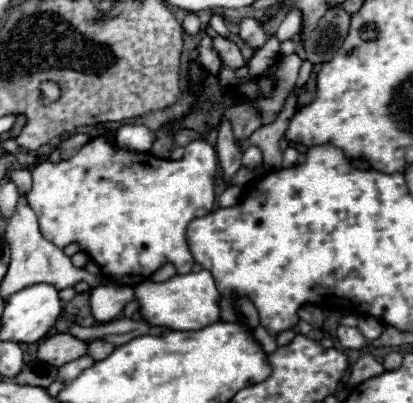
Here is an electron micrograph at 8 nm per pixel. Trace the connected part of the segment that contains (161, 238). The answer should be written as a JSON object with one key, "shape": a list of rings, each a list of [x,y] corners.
{"shape":[[[97,136],[89,140],[69,160],[61,160],[57,164],[49,160],[39,162],[31,170],[33,188],[27,200],[39,218],[43,236],[49,242],[53,242],[59,248],[65,248],[71,242],[79,242],[81,250],[99,264],[101,274],[107,280],[111,280],[111,284],[135,288],[167,262],[171,262],[177,268],[177,274],[191,272],[193,256],[187,246],[185,230],[193,218],[205,216],[213,210],[215,172],[217,154],[207,140],[189,142],[185,146],[185,156],[177,162],[159,158],[159,166],[153,166],[153,160],[151,164],[147,164],[143,154],[119,150],[103,136]]]}

